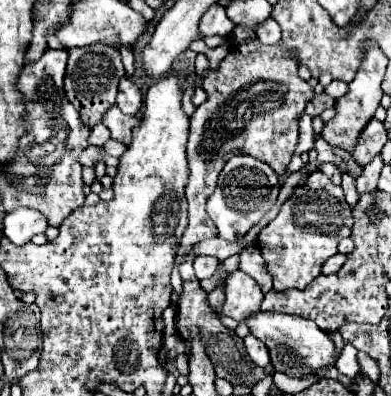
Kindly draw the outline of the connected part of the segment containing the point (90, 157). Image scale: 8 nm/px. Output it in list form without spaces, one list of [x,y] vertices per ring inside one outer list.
[[[87,147],[85,153],[79,157],[79,163],[81,163],[81,165],[95,165],[95,163],[99,163],[99,161],[103,161],[105,165],[117,165],[117,163],[119,163],[117,157],[107,155],[107,153],[105,153],[103,149],[99,149],[99,147]]]

